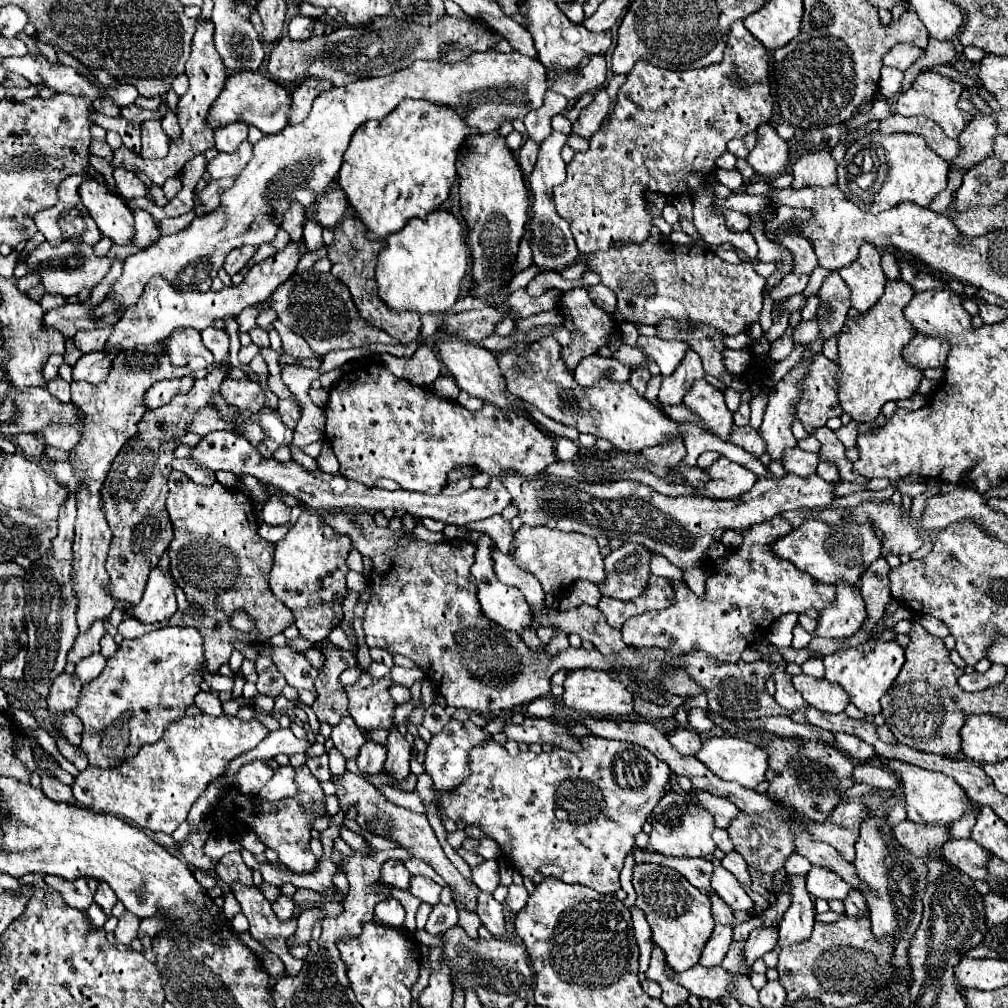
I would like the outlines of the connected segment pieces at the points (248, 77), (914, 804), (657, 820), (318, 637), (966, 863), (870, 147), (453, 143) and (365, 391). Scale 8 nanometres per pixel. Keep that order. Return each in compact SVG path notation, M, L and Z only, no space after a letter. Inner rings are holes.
M242 71L226 79L226 85L210 109L210 125L220 127L232 121L244 121L258 127L262 133L280 133L290 119L292 97L276 81L264 77L260 71Z
M882 759L884 765L888 765L890 769L896 771L898 779L902 781L904 787L904 795L906 795L906 809L908 809L908 821L912 823L924 823L924 825L934 825L934 823L942 823L942 825L952 825L956 821L960 821L960 817L964 817L964 813L974 811L972 801L968 799L966 791L948 775L942 773L934 773L934 771L926 771L922 767L910 765L910 763L902 763L902 761L886 761Z
M670 791L662 797L658 807L654 807L652 811L652 833L650 833L650 843L646 849L658 851L662 855L676 855L676 857L678 855L704 857L718 849L712 839L714 827L716 827L714 815L710 815L710 811L698 803L694 791L690 795L680 795L676 791Z
M304 511L300 519L290 527L286 537L276 543L274 567L270 571L270 589L296 617L300 633L312 643L324 641L334 625L334 601L346 597L346 557L350 551L350 539L334 533L334 529L322 523L318 511Z
M948 839L948 843L944 843L944 847L938 849L936 853L940 853L954 867L966 871L972 879L988 877L986 865L988 865L992 853L986 851L984 847L980 847L978 843L974 843L974 839L960 839L960 841Z
M874 131L868 133L866 137L862 137L860 141L852 143L844 155L844 161L838 165L838 187L846 193L846 197L856 203L862 211L868 213L880 213L886 209L892 209L894 205L898 205L900 201L914 201L916 205L928 207L932 203L932 199L946 189L948 183L948 171L950 165L940 159L922 139L922 135L914 135L914 133L882 133L882 131Z
M402 101L384 119L366 121L352 135L338 173L338 185L346 193L346 201L354 209L356 217L364 223L370 239L386 239L388 235L400 231L406 225L406 219L426 217L448 199L450 187L456 179L454 163L468 135L472 135L472 131L458 115L454 115L454 111L450 111L450 107L434 107L434 103L426 101Z
M372 361L364 367L356 367L354 371L348 373L348 377L342 377L332 389L330 389L330 399L326 403L326 441L332 445L334 449L334 455L340 463L340 475L346 475L348 479L354 479L358 483L364 483L366 487L376 487L378 479L386 477L386 479L394 479L402 489L408 489L408 491L424 491L424 493L432 493L432 495L440 495L446 487L446 481L448 481L448 471L452 471L454 467L462 467L462 465L468 465L468 467L476 467L488 475L498 475L498 471L504 471L504 469L514 469L514 471L522 471L522 475L538 475L544 467L548 467L550 463L556 461L556 455L554 455L554 441L552 437L548 437L546 433L542 433L526 415L514 411L514 409L502 409L502 407L496 407L494 403L490 401L484 401L484 407L480 411L468 411L464 409L460 403L456 401L448 401L448 399L442 399L438 397L436 393L432 393L428 387L418 387L418 385L412 385L408 383L406 379L398 379L394 377L384 365L380 365L378 361Z

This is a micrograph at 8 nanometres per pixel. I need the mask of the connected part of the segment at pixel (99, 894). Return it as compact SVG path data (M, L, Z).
M98 883L98 889L96 889L96 897L94 897L94 903L98 903L104 913L110 917L110 909L114 907L114 903L118 901L118 897L114 895L114 891L110 891L110 885L108 883Z

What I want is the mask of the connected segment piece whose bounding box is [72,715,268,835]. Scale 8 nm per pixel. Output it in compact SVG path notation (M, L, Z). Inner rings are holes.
M226 715L182 717L164 731L160 741L144 745L138 755L126 759L122 767L88 767L82 771L76 777L72 791L78 805L84 809L116 815L142 829L172 835L176 827L186 821L190 807L206 791L210 781L224 775L232 759L254 749L266 735L268 729L256 719L240 721L238 717Z

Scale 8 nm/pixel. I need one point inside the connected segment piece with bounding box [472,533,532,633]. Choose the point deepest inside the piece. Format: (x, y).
(505, 604)

